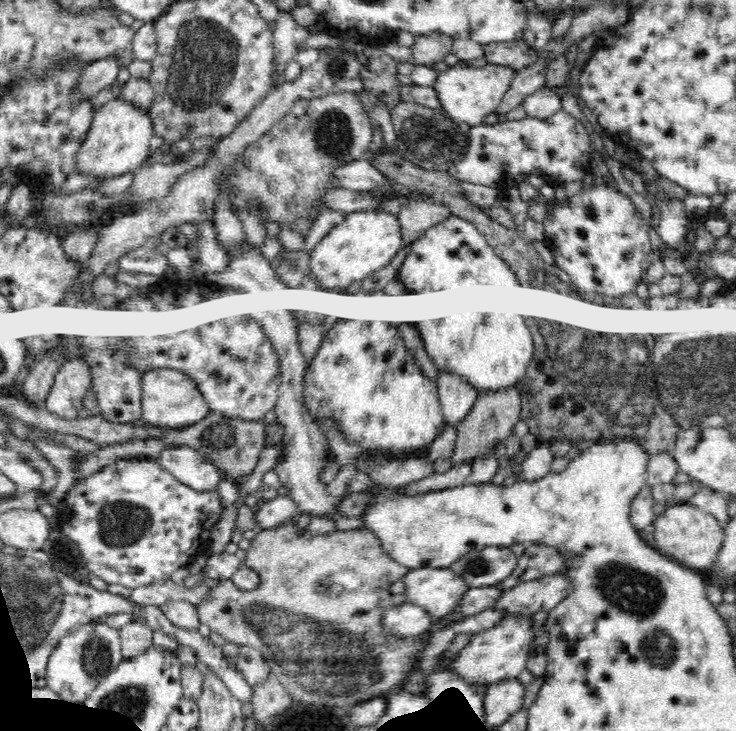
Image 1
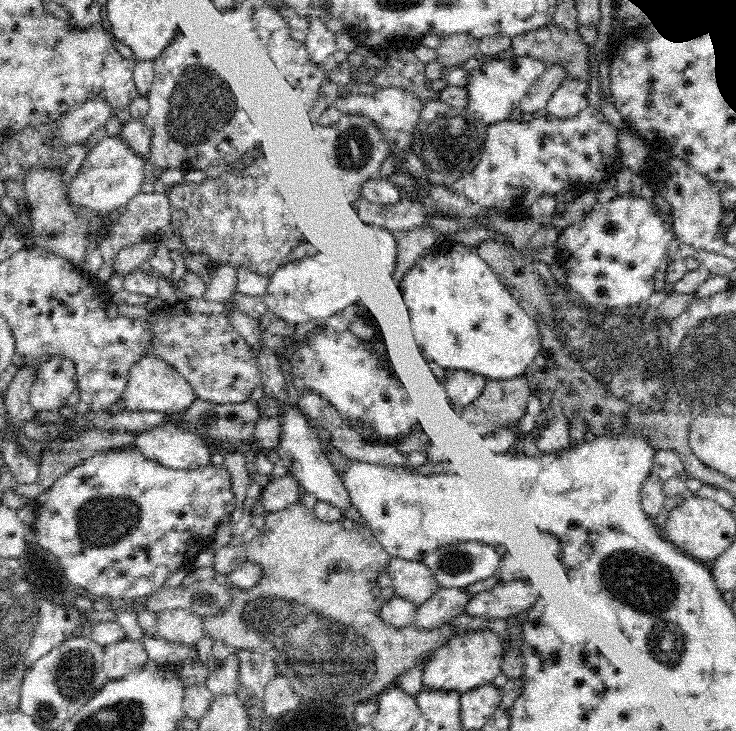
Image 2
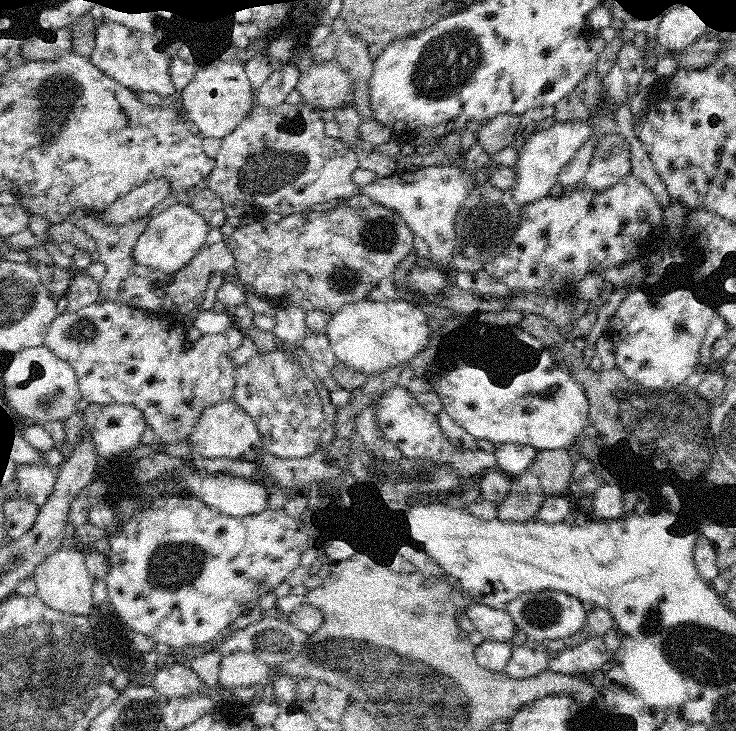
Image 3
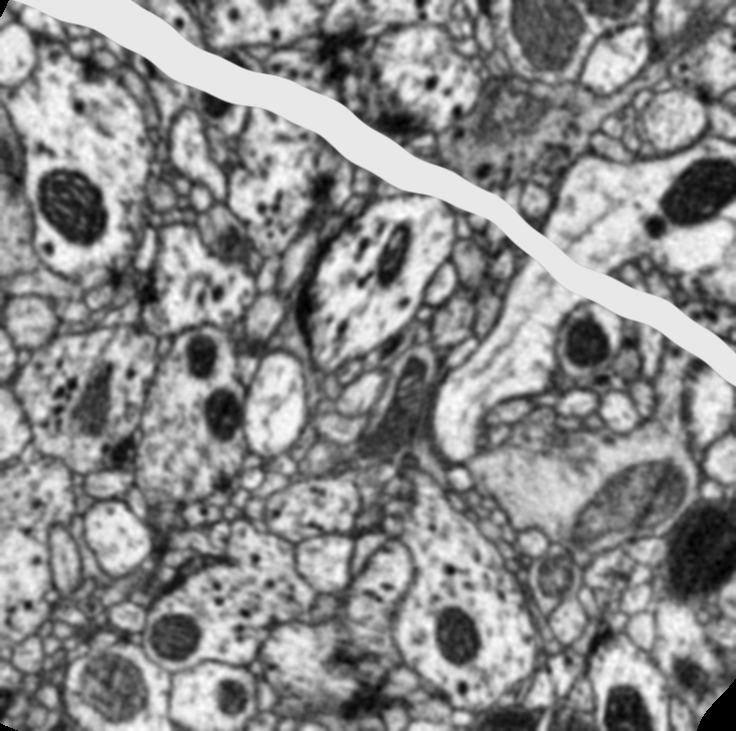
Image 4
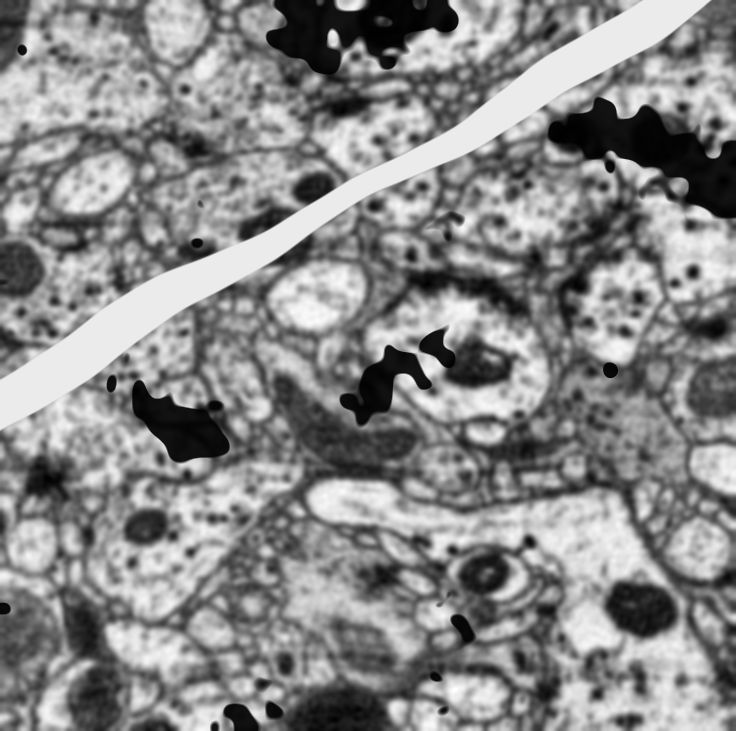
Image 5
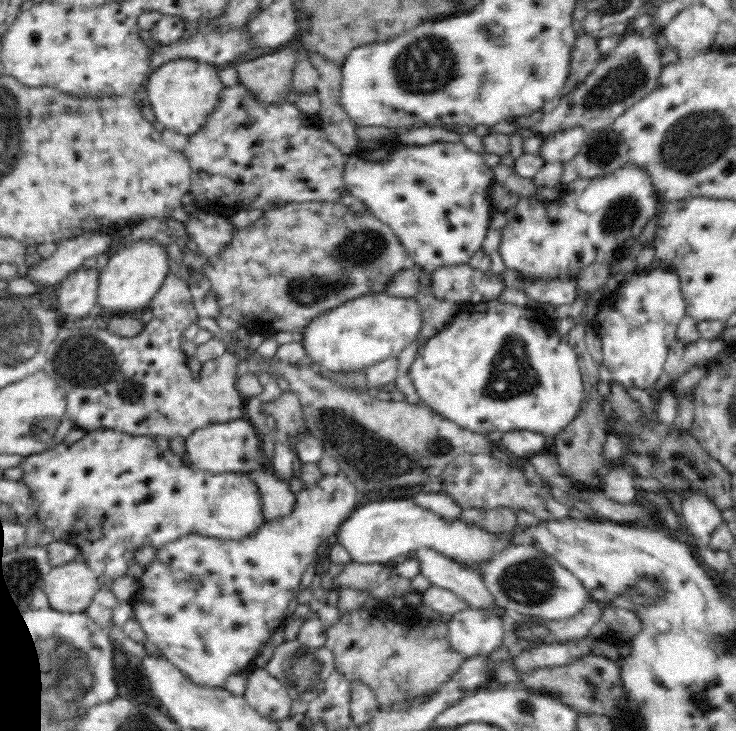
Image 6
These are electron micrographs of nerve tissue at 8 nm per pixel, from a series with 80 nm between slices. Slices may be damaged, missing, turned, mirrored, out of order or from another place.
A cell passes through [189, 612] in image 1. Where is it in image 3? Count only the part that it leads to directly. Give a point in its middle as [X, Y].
[237, 671]

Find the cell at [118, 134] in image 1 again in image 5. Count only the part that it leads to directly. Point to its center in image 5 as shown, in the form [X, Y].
[96, 184]

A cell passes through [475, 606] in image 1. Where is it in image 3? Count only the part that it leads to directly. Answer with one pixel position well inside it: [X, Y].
[532, 658]

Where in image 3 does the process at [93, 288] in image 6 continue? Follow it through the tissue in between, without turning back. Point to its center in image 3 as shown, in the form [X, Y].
[83, 291]

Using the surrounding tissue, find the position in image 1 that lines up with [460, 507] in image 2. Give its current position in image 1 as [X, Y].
[481, 518]

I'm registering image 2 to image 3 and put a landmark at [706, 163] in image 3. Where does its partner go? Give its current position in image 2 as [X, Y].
[667, 110]

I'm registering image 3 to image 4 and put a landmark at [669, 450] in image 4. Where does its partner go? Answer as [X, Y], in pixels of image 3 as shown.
[480, 707]

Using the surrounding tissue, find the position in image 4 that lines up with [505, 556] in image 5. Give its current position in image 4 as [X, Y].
[575, 315]

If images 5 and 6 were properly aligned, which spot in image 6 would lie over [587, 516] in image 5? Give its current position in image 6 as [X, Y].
[640, 541]

